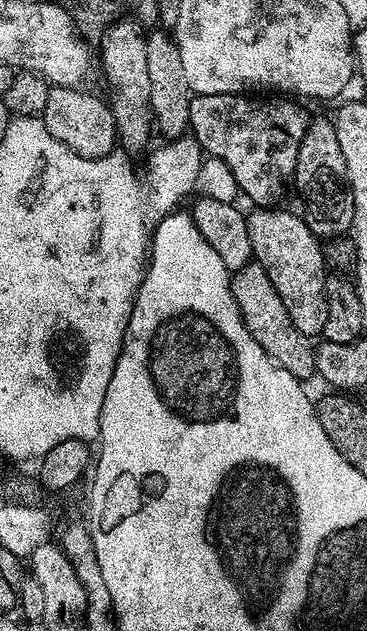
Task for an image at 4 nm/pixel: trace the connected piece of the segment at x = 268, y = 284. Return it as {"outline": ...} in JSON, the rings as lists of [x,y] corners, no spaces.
{"outline":[[[251,261],[233,272],[230,292],[240,309],[240,317],[248,333],[252,333],[256,341],[260,341],[260,349],[264,349],[268,357],[275,359],[280,366],[288,369],[288,373],[292,373],[300,381],[306,381],[309,375],[315,374],[315,344],[311,336],[300,333],[300,329],[292,325],[292,317],[288,317],[288,309],[284,309],[284,301],[280,301],[280,293],[276,293],[272,281],[268,281],[268,273],[264,273],[258,262]]]}

